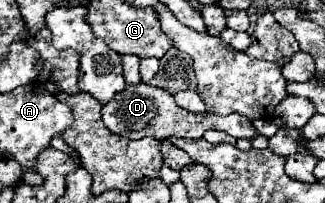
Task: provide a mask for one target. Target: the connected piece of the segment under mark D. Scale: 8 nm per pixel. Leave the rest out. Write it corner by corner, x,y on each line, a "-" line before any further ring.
138,83
138,85
126,85
124,91
116,93
116,97
102,107
102,121
104,125
126,139
142,139
142,137
154,137
154,139
166,139
166,137
186,137
186,139
200,139
208,129
224,131
232,137
240,139
256,139
258,131
254,129
252,121
244,115
230,113
230,115
216,115
216,113
190,113
186,109
180,109
174,103
174,97
158,87

